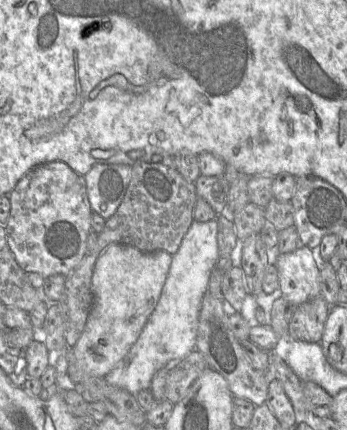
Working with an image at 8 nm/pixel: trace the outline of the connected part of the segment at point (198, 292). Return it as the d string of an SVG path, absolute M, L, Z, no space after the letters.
M216 219L207 222L193 220L178 250L172 255L169 273L155 309L149 316L137 341L124 358L104 377L108 384L122 388L136 398L136 395L141 390L150 389L152 377L158 370L164 367L174 367L196 348L201 303L206 292L209 292L209 277L220 257L217 232L218 225Z

